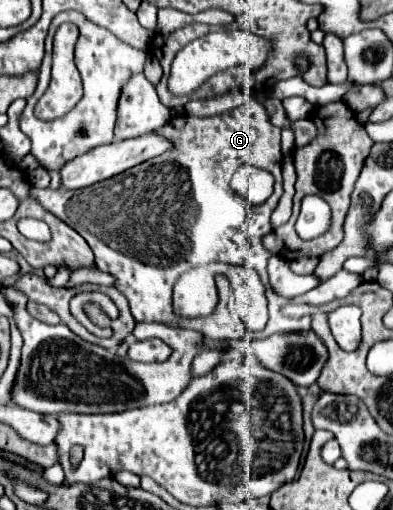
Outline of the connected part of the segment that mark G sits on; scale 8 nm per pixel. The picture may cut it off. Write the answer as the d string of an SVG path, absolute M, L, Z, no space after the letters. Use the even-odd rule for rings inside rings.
M247 96L247 102L239 108L223 112L219 116L209 118L195 118L195 116L175 116L165 128L157 130L163 136L169 136L175 144L173 150L139 164L137 168L129 168L101 184L93 184L89 188L79 190L53 190L53 188L29 188L29 196L37 200L45 210L53 212L59 220L69 224L75 232L79 232L89 248L95 254L95 266L101 272L107 272L115 278L113 286L127 298L129 310L137 322L165 322L171 326L193 328L201 332L209 340L235 340L245 338L245 330L241 330L241 322L233 320L227 308L227 298L223 298L223 276L215 276L217 290L219 290L219 304L215 312L207 318L181 318L174 314L171 308L171 290L175 280L189 268L207 264L207 262L233 262L241 266L257 268L269 296L269 322L261 332L261 338L271 334L289 334L289 332L303 332L309 330L311 318L303 316L299 320L291 320L281 314L281 308L291 300L277 296L267 278L267 262L273 256L261 238L273 228L269 218L275 210L281 194L283 194L283 178L281 164L284 159L281 154L281 130L269 122L269 114L263 106L263 96ZM241 164L249 164L255 168L269 170L275 176L275 192L263 206L243 204L241 196L233 192L229 186L231 176ZM263 208L265 214L251 214Z

